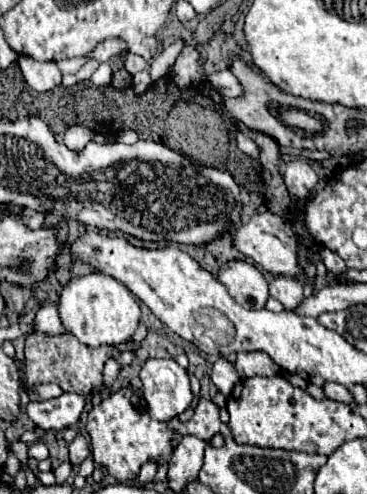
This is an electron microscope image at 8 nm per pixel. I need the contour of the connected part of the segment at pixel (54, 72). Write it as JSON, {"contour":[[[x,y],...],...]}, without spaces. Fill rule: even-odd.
{"contour":[[[19,55],[17,63],[25,81],[37,92],[46,92],[52,90],[54,86],[61,85],[62,74],[53,61],[41,63],[27,55]]]}

